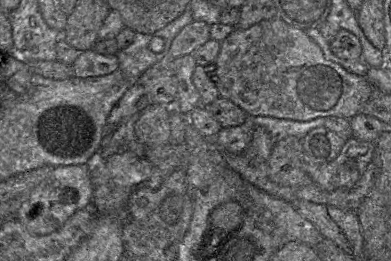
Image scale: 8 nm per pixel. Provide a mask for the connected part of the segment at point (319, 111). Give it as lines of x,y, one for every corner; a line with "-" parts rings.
280,17
261,21
247,29
235,27
221,42
214,63
214,81
219,95
238,105
249,117
270,116
295,121
330,116
350,119
362,111
375,89
366,77
350,73
326,59
320,46
307,35
306,30
296,28

